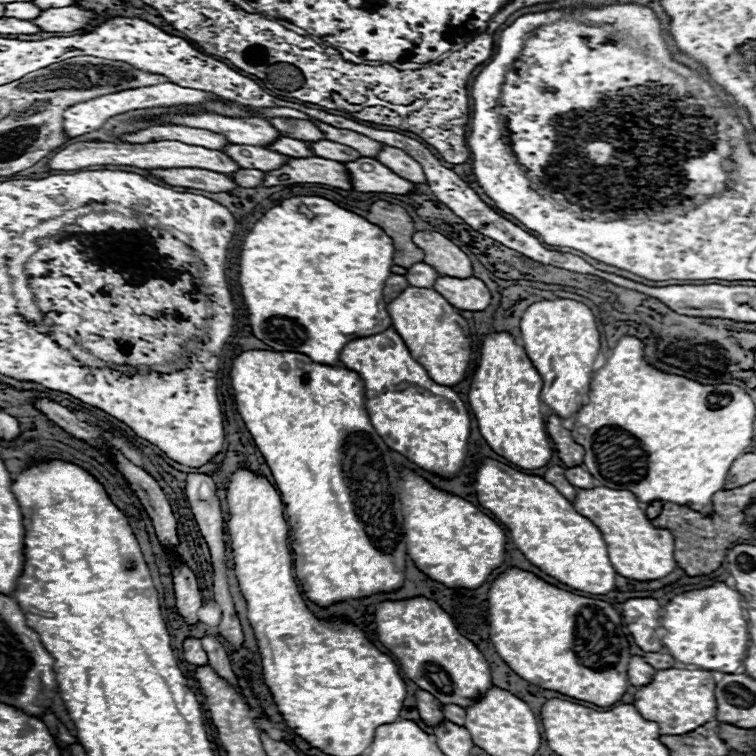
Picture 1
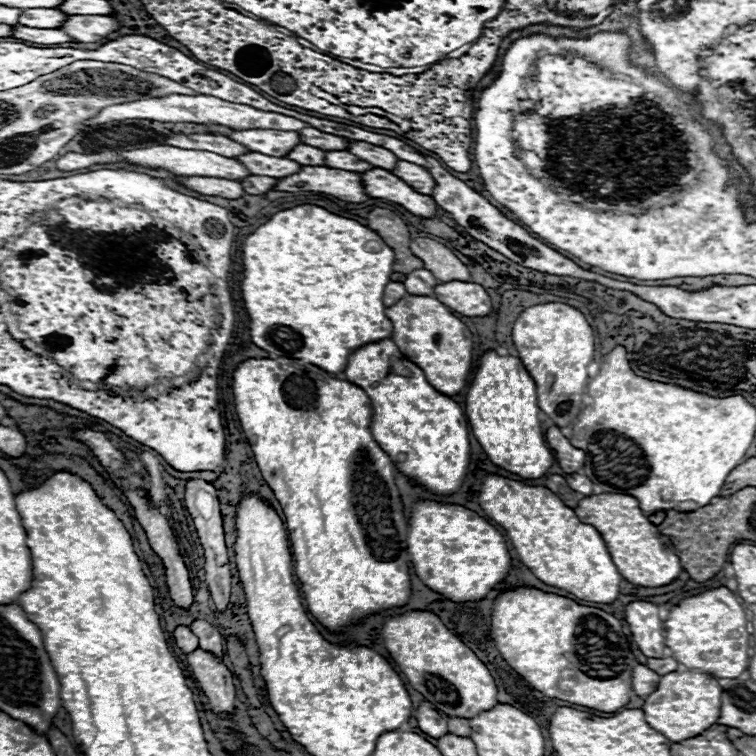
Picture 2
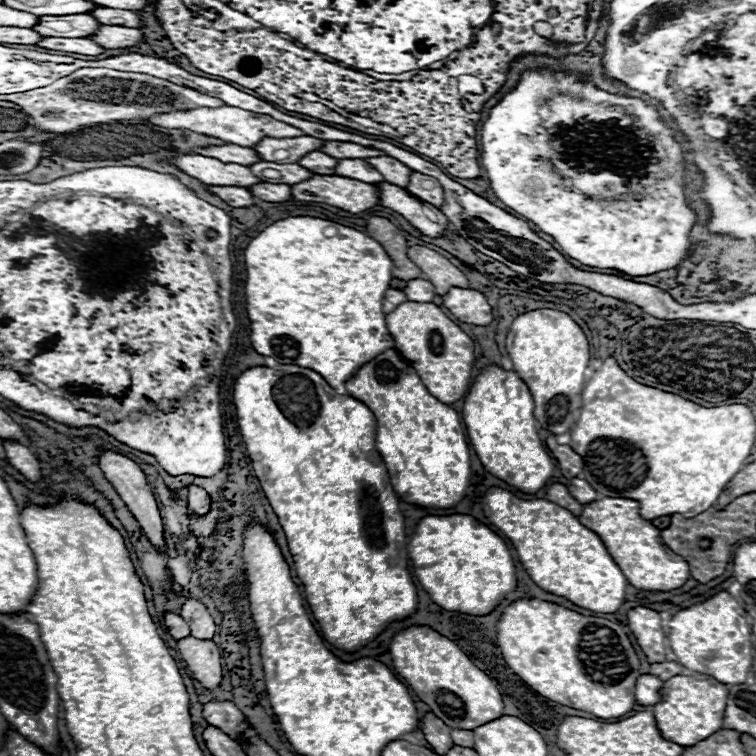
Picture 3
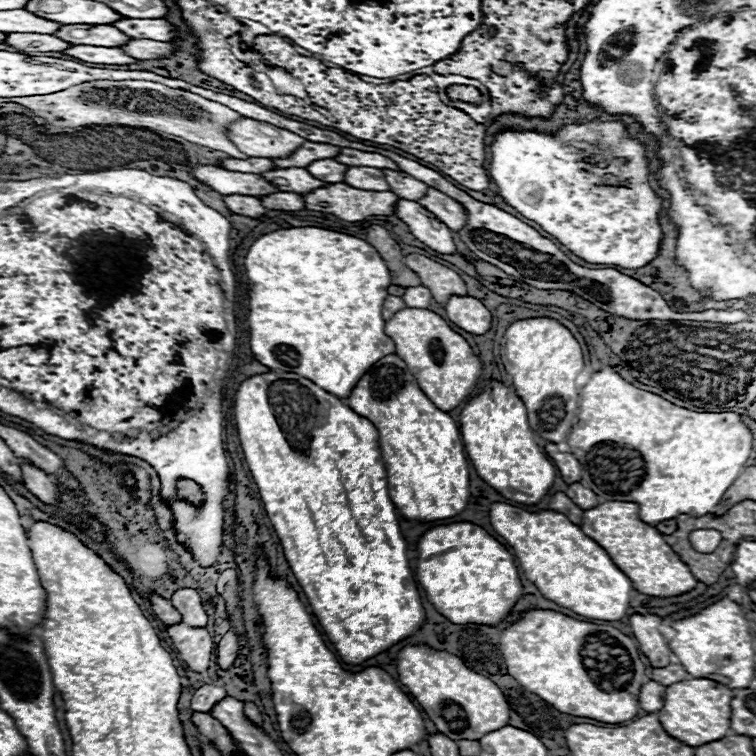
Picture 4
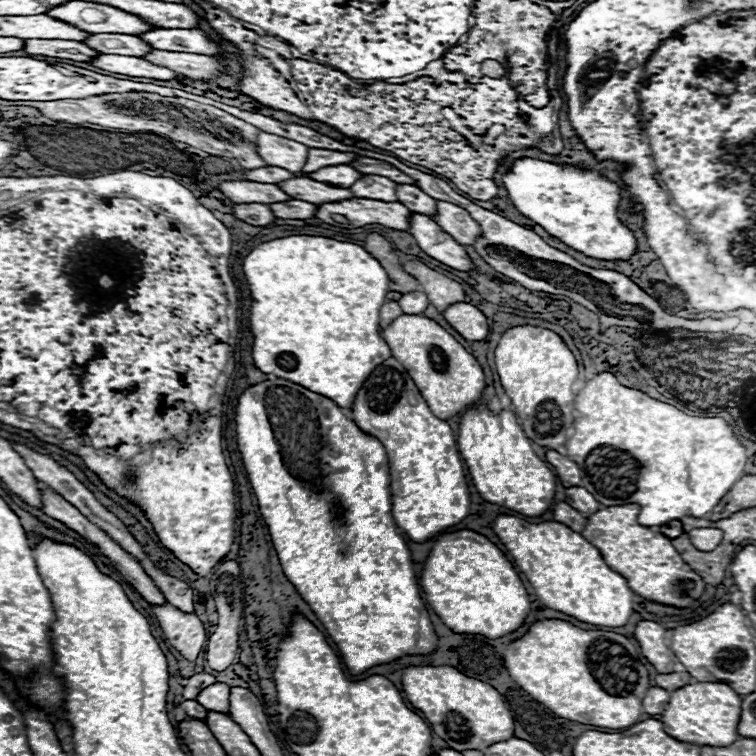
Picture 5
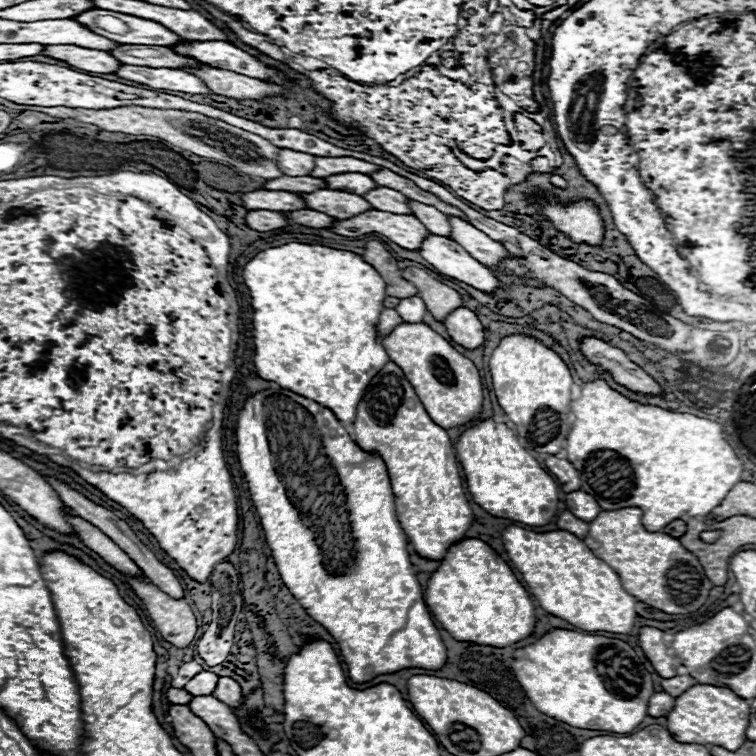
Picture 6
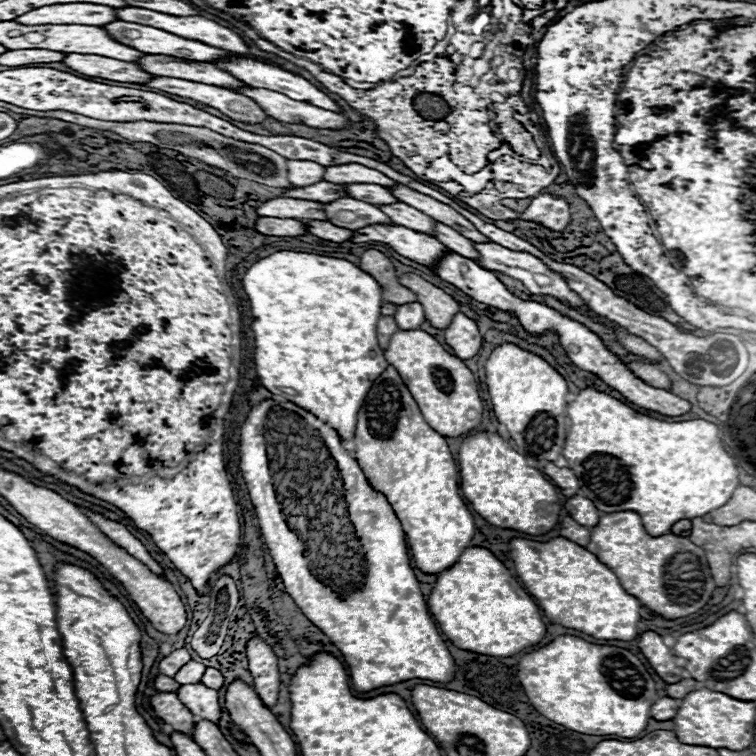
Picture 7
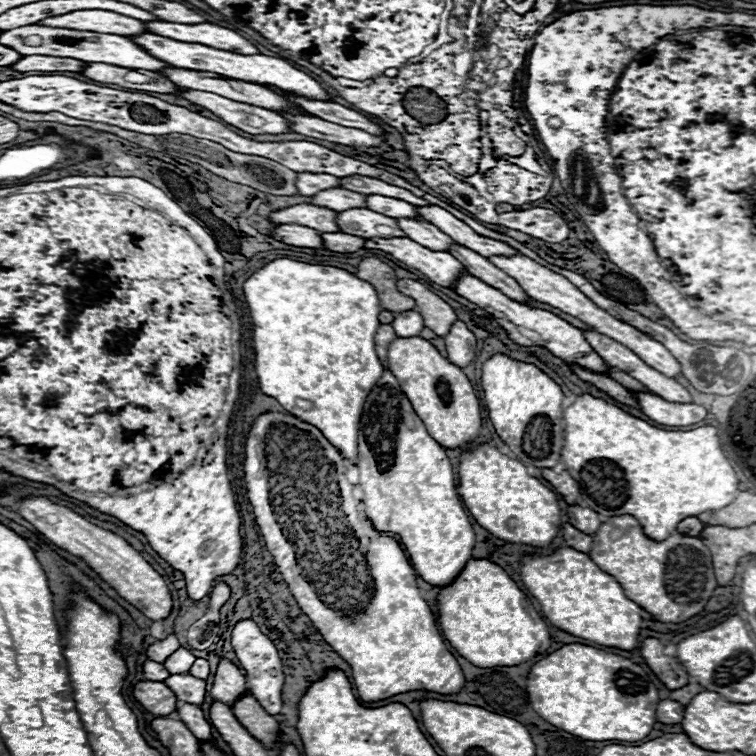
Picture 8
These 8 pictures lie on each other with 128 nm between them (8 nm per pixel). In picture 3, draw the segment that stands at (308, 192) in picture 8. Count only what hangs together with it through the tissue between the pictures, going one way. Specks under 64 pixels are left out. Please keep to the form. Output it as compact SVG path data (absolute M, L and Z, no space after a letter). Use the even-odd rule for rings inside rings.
M220 106L220 108L194 108L194 110L174 110L174 112L166 112L166 114L158 114L158 116L150 116L148 122L162 126L162 128L186 128L186 130L194 130L200 134L208 134L208 136L216 136L222 138L224 142L232 142L238 146L246 146L252 148L256 142L260 142L264 136L272 136L272 138L292 138L292 136L302 136L304 132L274 120L272 116L266 114L254 114L254 112L246 112L242 108L234 108L234 106Z

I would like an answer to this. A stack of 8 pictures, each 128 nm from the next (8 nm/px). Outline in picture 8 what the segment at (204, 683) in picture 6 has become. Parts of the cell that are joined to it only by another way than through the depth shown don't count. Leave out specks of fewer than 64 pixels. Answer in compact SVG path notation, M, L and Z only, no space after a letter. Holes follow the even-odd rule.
M178 648L178 650L164 662L164 666L166 666L168 672L188 672L188 670L192 668L194 660L196 660L196 656L192 656L186 648Z

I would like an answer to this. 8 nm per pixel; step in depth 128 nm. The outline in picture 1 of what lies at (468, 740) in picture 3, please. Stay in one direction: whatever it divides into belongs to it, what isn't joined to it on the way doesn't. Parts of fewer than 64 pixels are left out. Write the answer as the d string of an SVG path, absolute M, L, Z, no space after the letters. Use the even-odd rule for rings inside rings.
M444 704L444 706L442 706L442 712L444 712L444 716L446 716L450 722L464 726L464 720L466 720L464 708L458 708L456 704Z

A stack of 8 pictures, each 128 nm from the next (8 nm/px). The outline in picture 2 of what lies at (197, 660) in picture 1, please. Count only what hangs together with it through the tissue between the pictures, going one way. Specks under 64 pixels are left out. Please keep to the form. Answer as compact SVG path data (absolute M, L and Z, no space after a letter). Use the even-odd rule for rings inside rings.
M178 626L176 630L174 630L174 638L176 638L176 646L184 652L184 654L190 654L190 652L194 652L194 648L198 648L200 644L198 644L198 638L192 634L192 630L190 628L186 628L186 626Z

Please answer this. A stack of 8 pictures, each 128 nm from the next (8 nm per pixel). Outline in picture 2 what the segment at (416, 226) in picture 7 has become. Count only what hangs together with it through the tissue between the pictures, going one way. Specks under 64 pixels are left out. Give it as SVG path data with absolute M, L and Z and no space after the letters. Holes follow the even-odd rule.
M324 152L324 164L330 168L340 168L340 170L350 170L350 172L364 172L368 168L372 168L370 164L366 164L364 160L360 160L358 156L354 156L352 152Z

